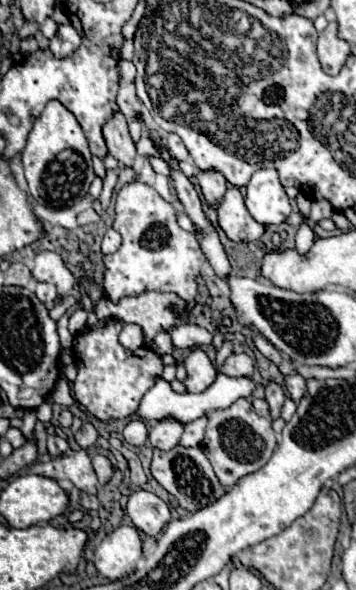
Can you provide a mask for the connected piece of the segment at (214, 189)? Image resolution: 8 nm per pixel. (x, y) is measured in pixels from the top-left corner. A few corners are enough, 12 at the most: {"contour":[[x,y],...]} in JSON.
{"contour":[[200,173],[204,201],[216,211],[226,187],[220,173]]}

